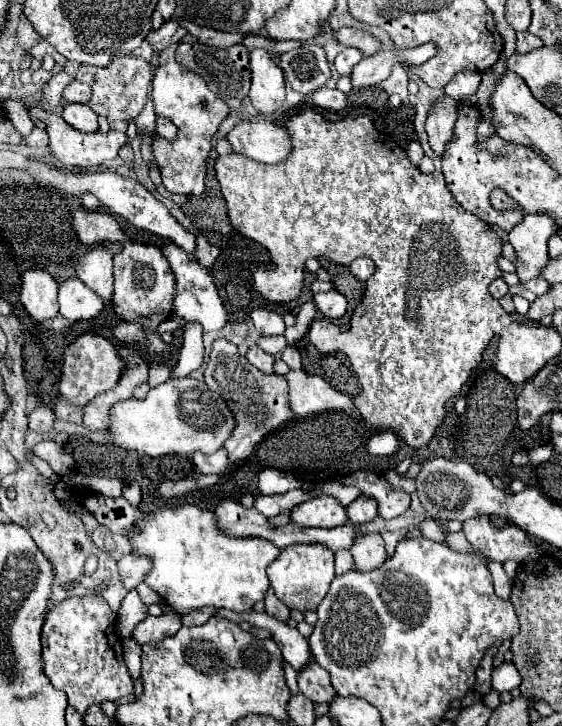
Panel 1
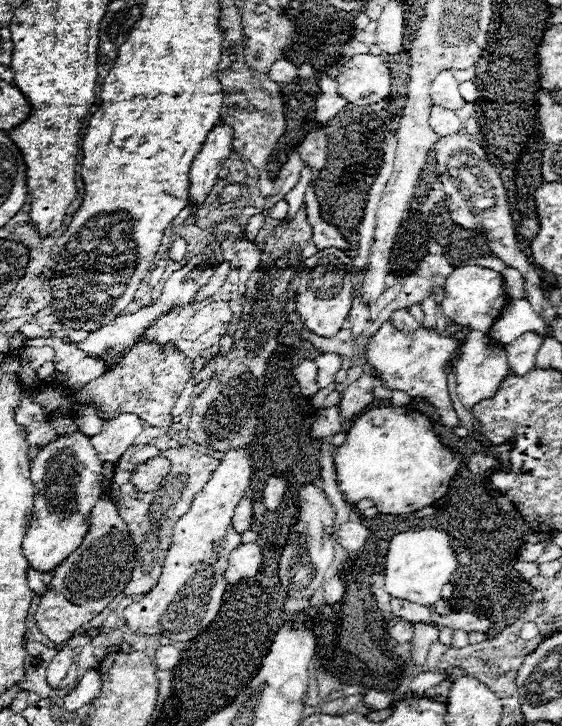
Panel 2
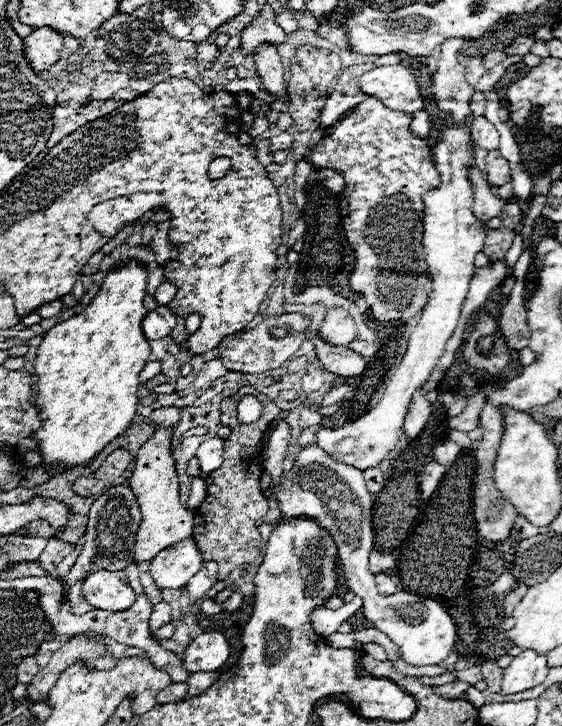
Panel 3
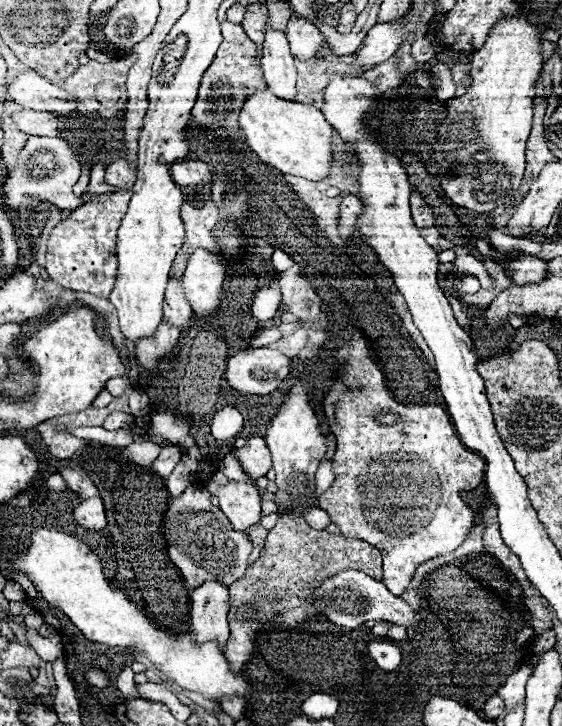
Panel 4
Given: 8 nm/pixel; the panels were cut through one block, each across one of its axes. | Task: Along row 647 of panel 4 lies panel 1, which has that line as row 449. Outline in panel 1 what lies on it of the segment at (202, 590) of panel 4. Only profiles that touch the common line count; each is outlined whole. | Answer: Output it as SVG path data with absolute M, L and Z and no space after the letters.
M220 448L218 452L214 452L210 456L206 456L202 452L194 452L192 462L202 474L222 474L228 468L228 454L224 448Z

